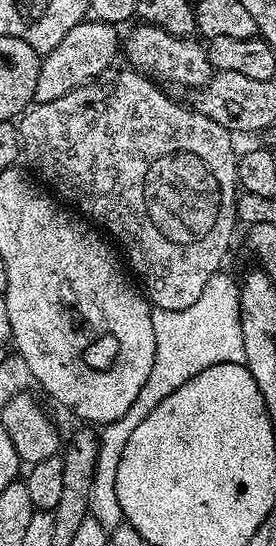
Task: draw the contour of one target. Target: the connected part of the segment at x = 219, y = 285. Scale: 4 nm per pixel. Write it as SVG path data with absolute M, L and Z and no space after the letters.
M221 270L212 275L194 306L186 306L186 310L156 308L153 311L154 366L150 366L146 383L138 390L138 398L134 398L130 410L113 423L114 442L130 442L130 434L134 434L142 418L146 418L158 402L170 398L178 386L186 386L190 378L202 374L202 370L210 370L210 366L219 364L243 364L246 346L242 346L240 284L226 272Z

